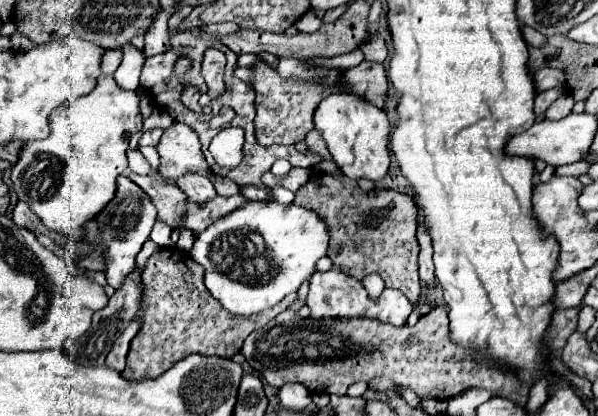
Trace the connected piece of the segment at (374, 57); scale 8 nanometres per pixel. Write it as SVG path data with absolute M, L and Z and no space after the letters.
M370 39L370 41L364 43L360 49L364 51L364 55L366 55L368 61L380 61L380 63L384 63L384 59L388 57L386 43L380 41L380 39Z

